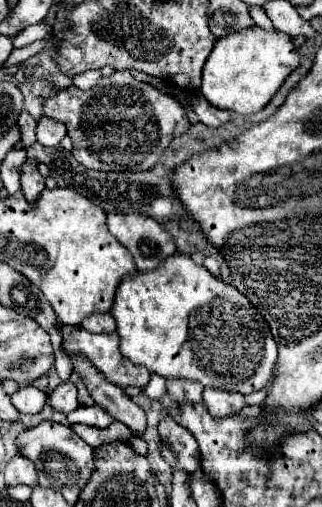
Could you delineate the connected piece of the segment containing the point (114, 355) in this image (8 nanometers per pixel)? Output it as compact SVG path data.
M63 327L63 349L67 349L67 353L81 353L109 383L115 383L119 387L137 385L143 389L149 381L149 371L143 365L135 365L127 357L121 355L117 333L95 335L95 333L81 329L81 327Z

